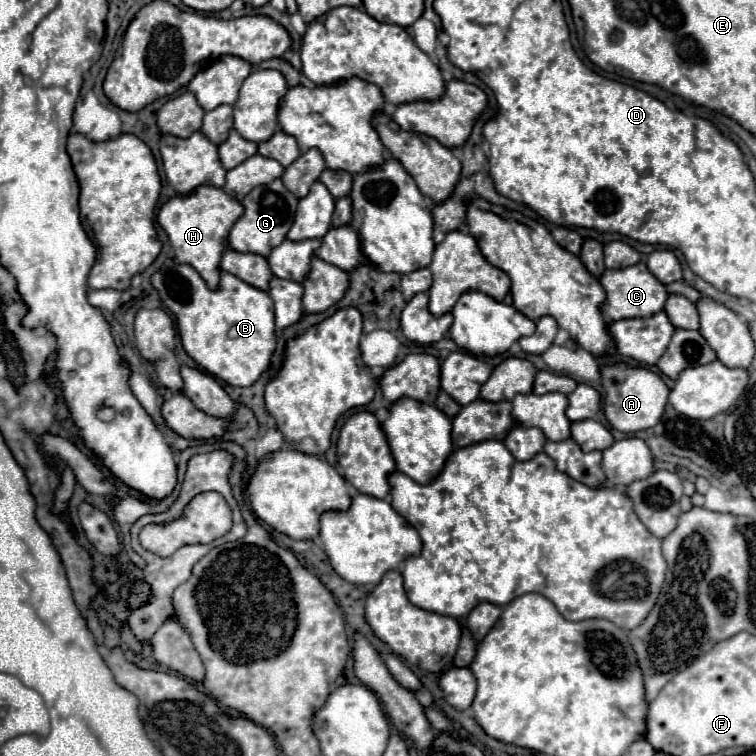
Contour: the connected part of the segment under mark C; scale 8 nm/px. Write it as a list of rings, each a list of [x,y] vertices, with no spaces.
[[[637,263],[631,267],[619,269],[619,271],[605,271],[599,281],[607,291],[607,301],[601,305],[601,311],[609,321],[633,319],[633,317],[651,317],[651,315],[663,311],[665,301],[669,297],[665,285],[649,273],[645,263]]]

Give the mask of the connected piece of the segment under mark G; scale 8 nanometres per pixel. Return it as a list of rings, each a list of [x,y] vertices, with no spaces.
[[[275,179],[269,185],[253,189],[241,203],[245,207],[245,213],[231,229],[231,235],[229,235],[231,249],[239,251],[239,253],[253,253],[253,255],[269,257],[269,253],[277,245],[281,245],[281,241],[285,241],[285,237],[293,225],[299,199],[287,191],[287,187],[283,185],[281,179]]]

